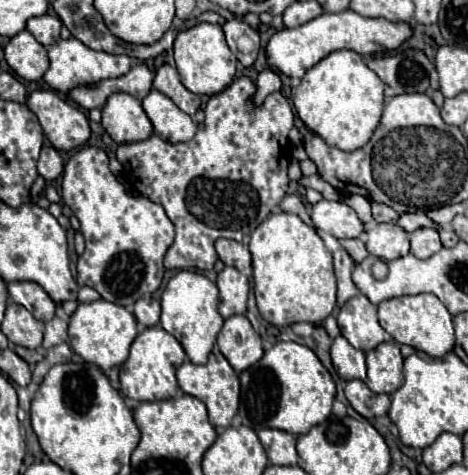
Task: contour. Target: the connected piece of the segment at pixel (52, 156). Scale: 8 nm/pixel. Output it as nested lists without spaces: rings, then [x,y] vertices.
[[[46,145],[42,147],[42,153],[40,153],[40,159],[38,159],[38,173],[46,179],[46,181],[54,181],[64,169],[64,161],[60,157],[60,153]]]

